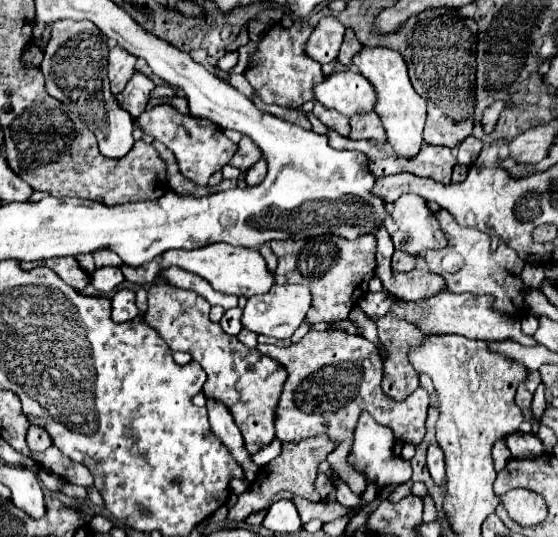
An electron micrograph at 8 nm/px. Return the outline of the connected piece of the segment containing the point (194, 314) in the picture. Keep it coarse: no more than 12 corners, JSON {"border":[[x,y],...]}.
{"border":[[151,284],[143,316],[207,372],[247,450],[275,438],[287,370],[209,320],[193,290]]}

